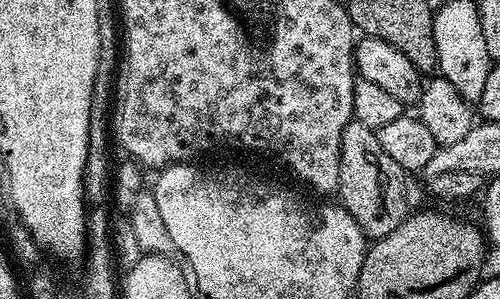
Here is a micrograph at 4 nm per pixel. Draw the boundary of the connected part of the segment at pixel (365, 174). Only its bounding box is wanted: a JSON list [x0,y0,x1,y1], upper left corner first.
[338,119,409,239]

